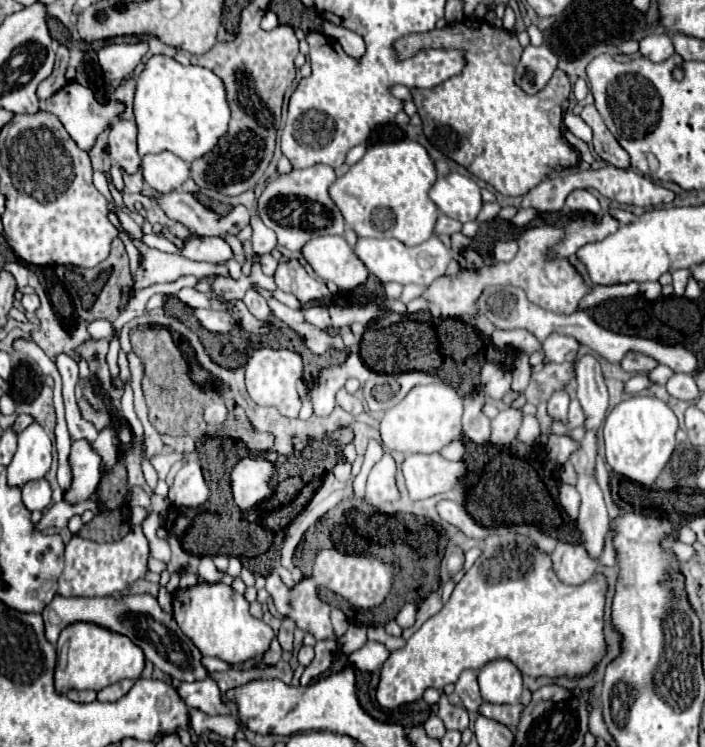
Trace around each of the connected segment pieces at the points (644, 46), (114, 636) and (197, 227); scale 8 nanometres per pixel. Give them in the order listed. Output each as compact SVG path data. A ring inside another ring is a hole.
M654 31L640 41L640 53L644 57L648 57L650 61L658 63L658 61L666 61L670 55L674 55L674 45L666 33Z
M72 623L70 627L62 629L56 643L56 651L56 691L60 693L64 693L66 689L100 691L122 679L136 681L146 663L144 651L136 643L126 639L126 635L106 631L106 627L98 627L96 623Z
M144 187L146 197L156 195L164 213L182 225L186 225L196 235L236 235L240 229L250 225L250 211L244 205L236 205L228 215L218 215L210 207L202 205L194 195L184 191L174 191L170 195L154 193Z

